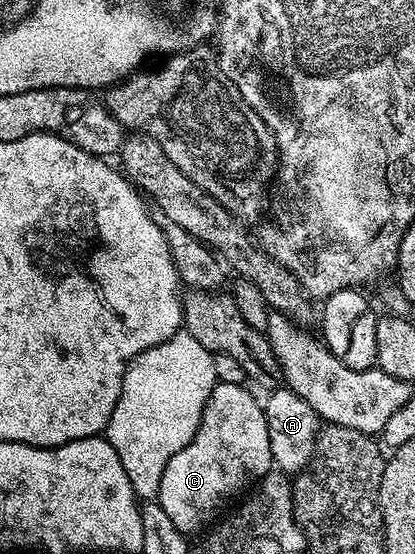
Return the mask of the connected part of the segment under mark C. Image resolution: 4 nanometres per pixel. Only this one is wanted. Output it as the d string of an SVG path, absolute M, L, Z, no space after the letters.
M218 383L195 437L167 463L157 499L163 513L175 521L175 529L187 537L212 528L234 506L233 499L240 500L274 470L265 408L247 388L239 383Z

